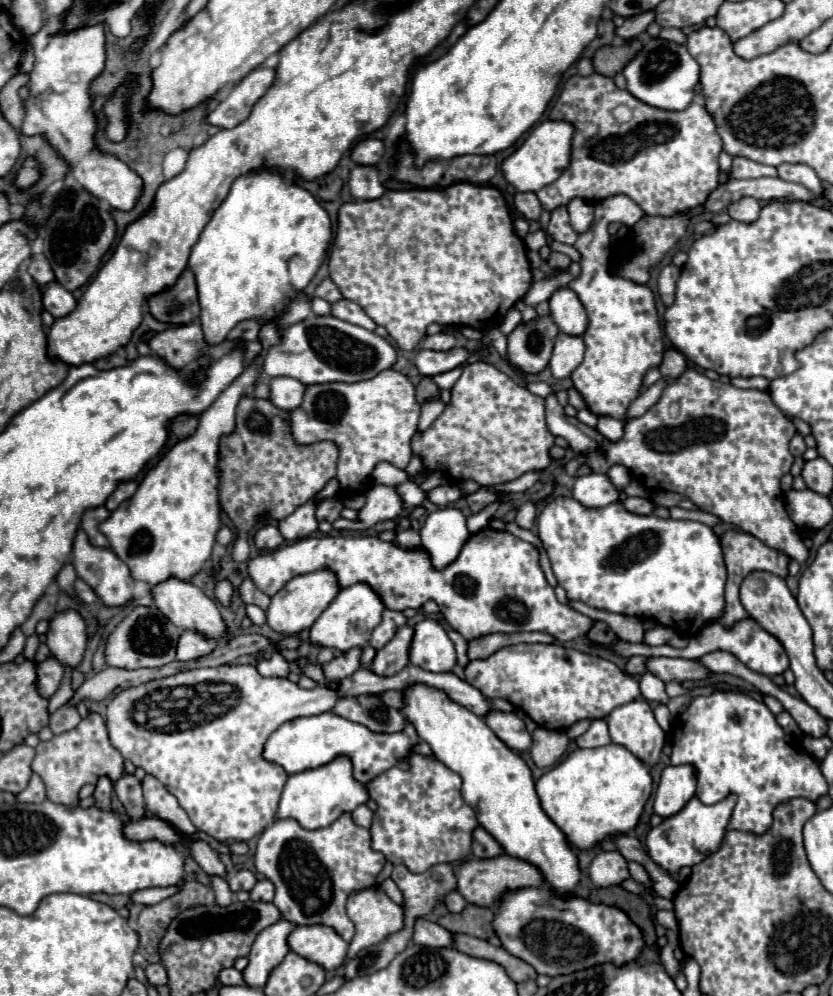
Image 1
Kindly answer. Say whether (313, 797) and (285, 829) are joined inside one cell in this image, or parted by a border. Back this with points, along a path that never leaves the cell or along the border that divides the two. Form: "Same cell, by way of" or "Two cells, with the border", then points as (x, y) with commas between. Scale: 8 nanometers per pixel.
Two cells, with the border (275, 819), (294, 819), (298, 824), (302, 825), (302, 828), (317, 830), (332, 824), (340, 814), (344, 812), (351, 813)

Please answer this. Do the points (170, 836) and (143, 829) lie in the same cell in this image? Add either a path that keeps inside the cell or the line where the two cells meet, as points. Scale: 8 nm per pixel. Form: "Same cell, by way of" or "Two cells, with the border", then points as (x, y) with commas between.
Same cell, by way of (147, 832)

